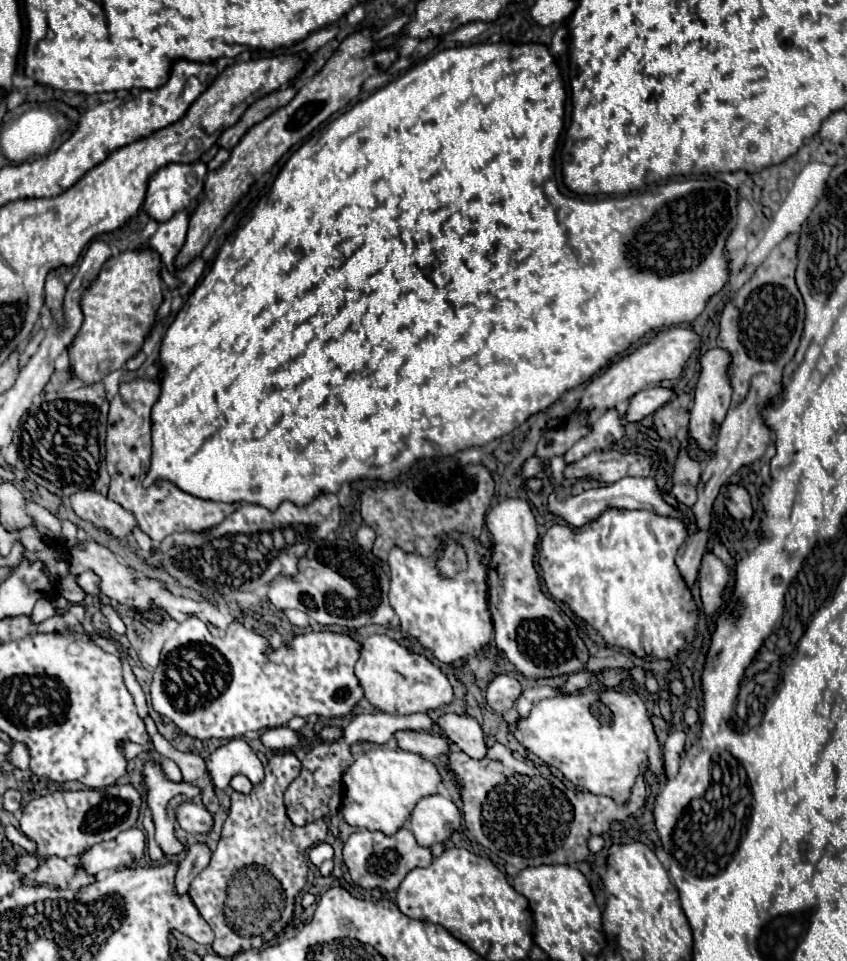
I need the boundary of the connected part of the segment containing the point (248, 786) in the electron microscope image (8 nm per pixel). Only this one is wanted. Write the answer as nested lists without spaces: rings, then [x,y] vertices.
[[[236,775],[236,777],[232,777],[230,787],[232,787],[234,791],[240,791],[240,793],[250,793],[250,791],[252,791],[252,783],[250,783],[248,777],[244,777],[244,775]]]

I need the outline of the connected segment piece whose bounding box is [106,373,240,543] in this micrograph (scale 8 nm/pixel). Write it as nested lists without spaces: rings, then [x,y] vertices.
[[[158,373],[152,379],[134,379],[128,383],[120,383],[118,397],[110,401],[108,435],[106,435],[106,465],[112,479],[108,497],[120,503],[126,511],[134,513],[140,529],[148,533],[154,543],[160,543],[164,541],[164,537],[180,531],[202,533],[204,529],[212,529],[240,507],[240,503],[216,503],[194,497],[190,493],[180,491],[166,479],[158,479],[158,483],[150,485],[148,489],[142,487],[144,473],[148,471],[152,455],[150,415],[152,415],[152,405],[160,397],[160,377],[162,373]]]

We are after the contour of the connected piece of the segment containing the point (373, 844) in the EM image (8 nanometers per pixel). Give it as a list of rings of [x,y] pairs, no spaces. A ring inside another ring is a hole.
[[[406,825],[400,827],[400,831],[394,835],[358,829],[348,837],[344,845],[344,863],[348,865],[352,883],[360,885],[362,889],[378,887],[382,891],[394,891],[412,869],[428,867],[432,859],[432,849],[418,845],[418,841],[412,837],[412,831]]]

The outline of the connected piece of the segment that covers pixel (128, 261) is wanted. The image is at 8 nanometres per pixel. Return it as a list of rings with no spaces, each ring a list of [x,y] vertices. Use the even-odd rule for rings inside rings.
[[[140,249],[140,253],[122,251],[118,257],[110,257],[104,263],[96,283],[92,283],[82,295],[84,323],[70,345],[70,361],[78,379],[98,383],[102,377],[122,369],[130,357],[140,353],[156,325],[156,311],[164,301],[160,271],[160,257],[148,253],[148,249]]]

